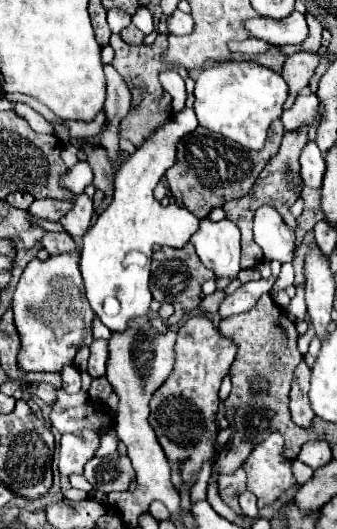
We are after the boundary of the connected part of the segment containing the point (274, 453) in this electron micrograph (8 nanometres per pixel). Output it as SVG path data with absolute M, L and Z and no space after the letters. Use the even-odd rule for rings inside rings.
M272 432L260 442L242 468L248 474L248 490L258 498L258 508L274 504L296 484L292 462L284 456L284 436L280 432Z

